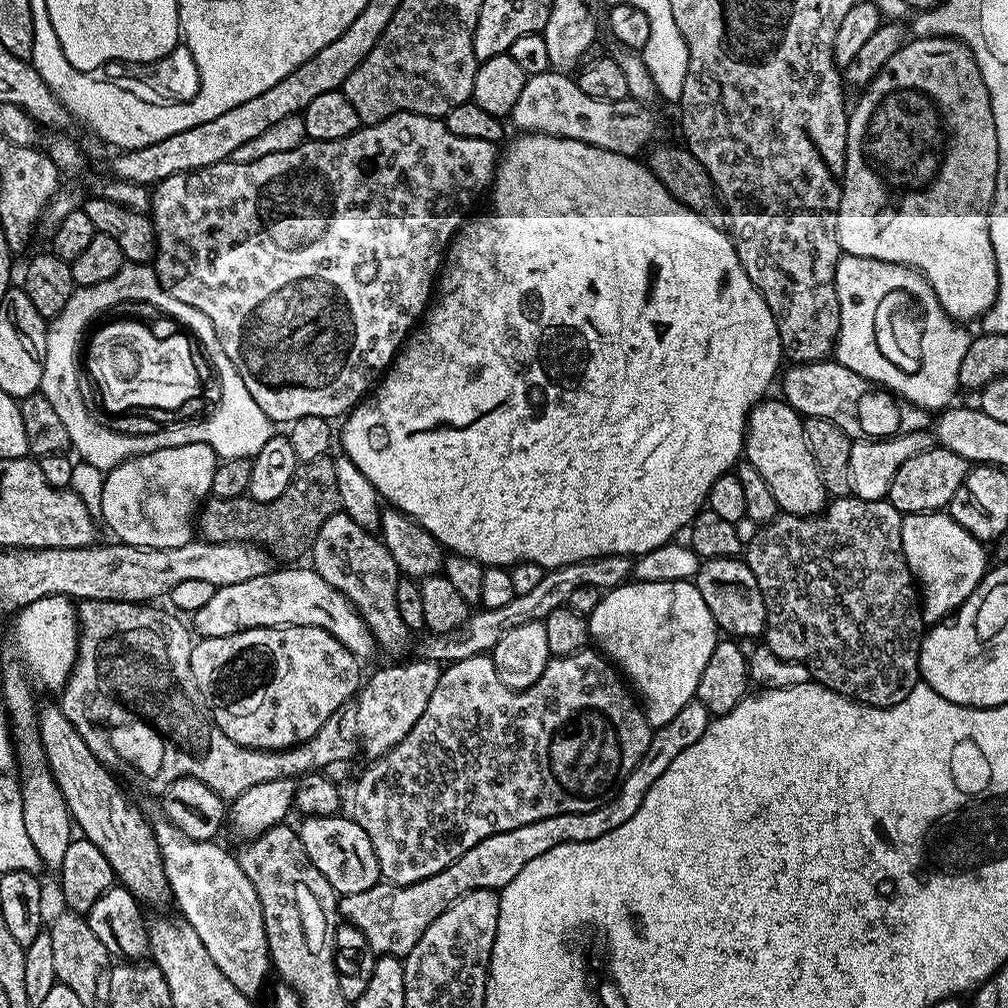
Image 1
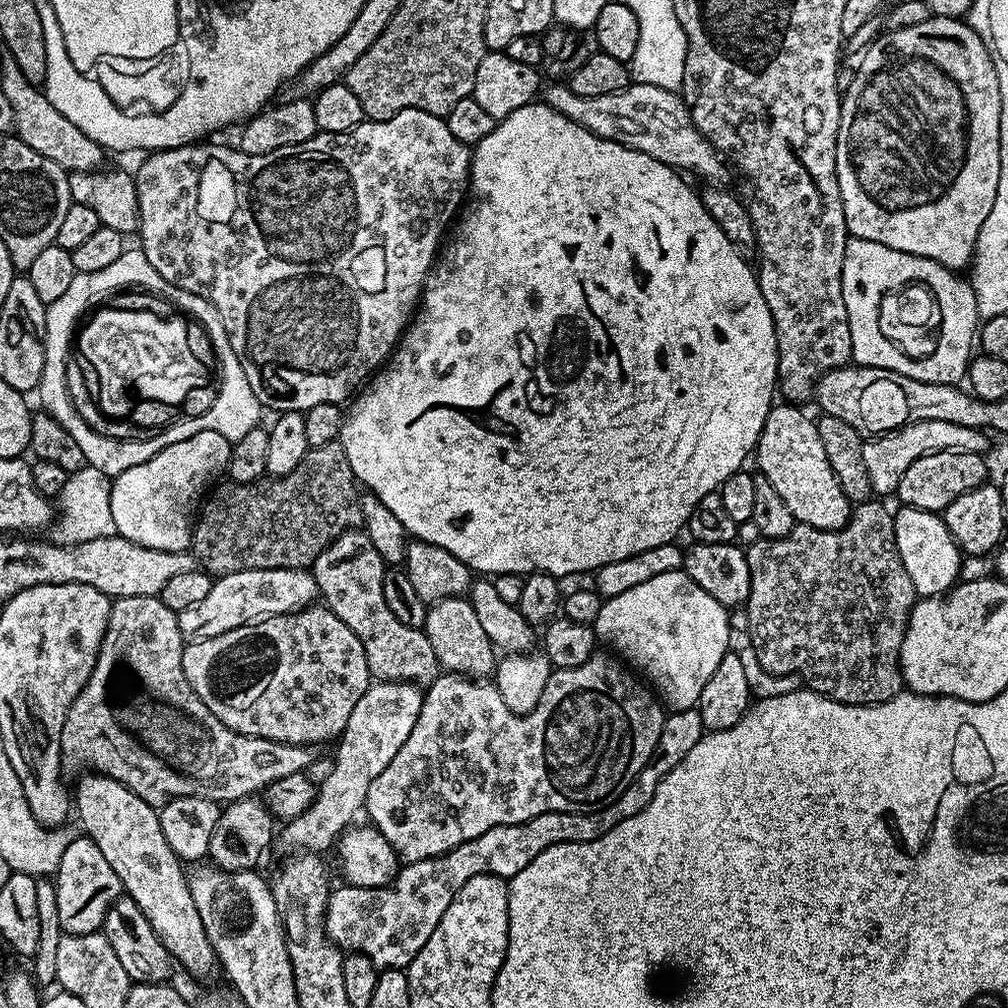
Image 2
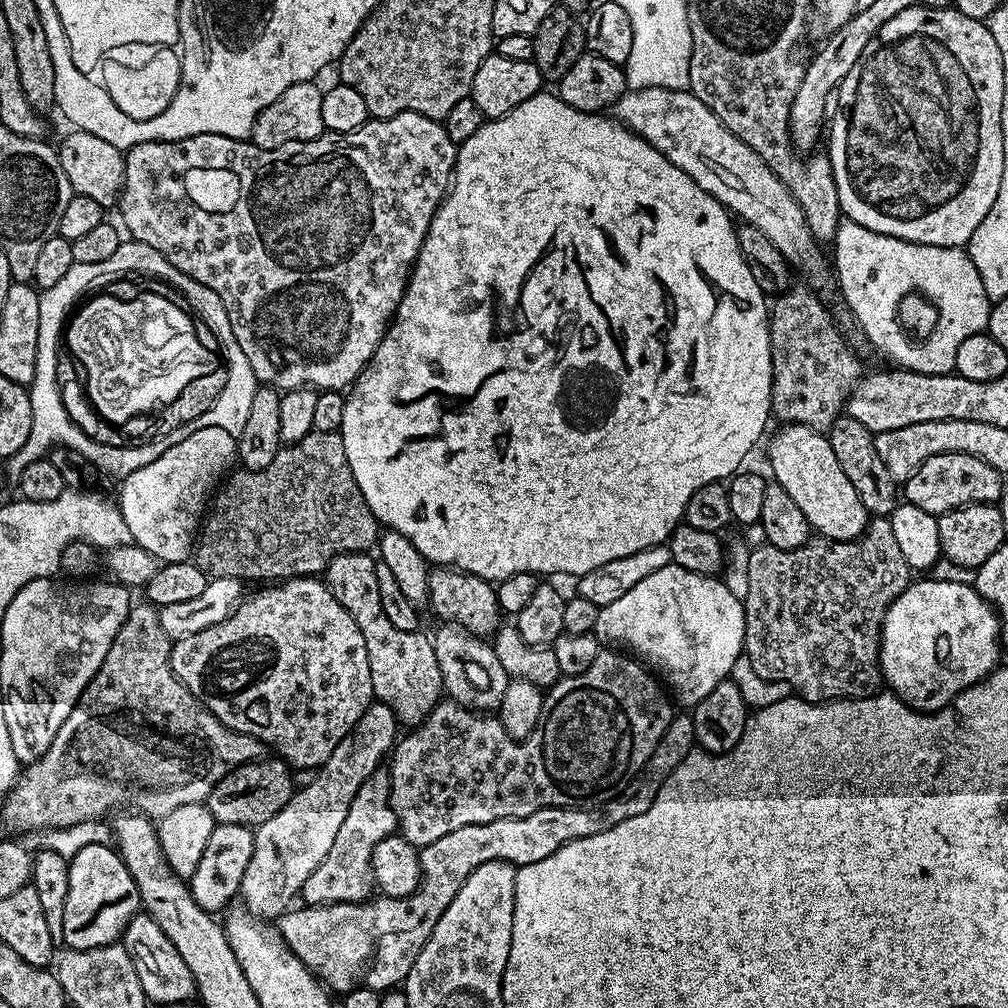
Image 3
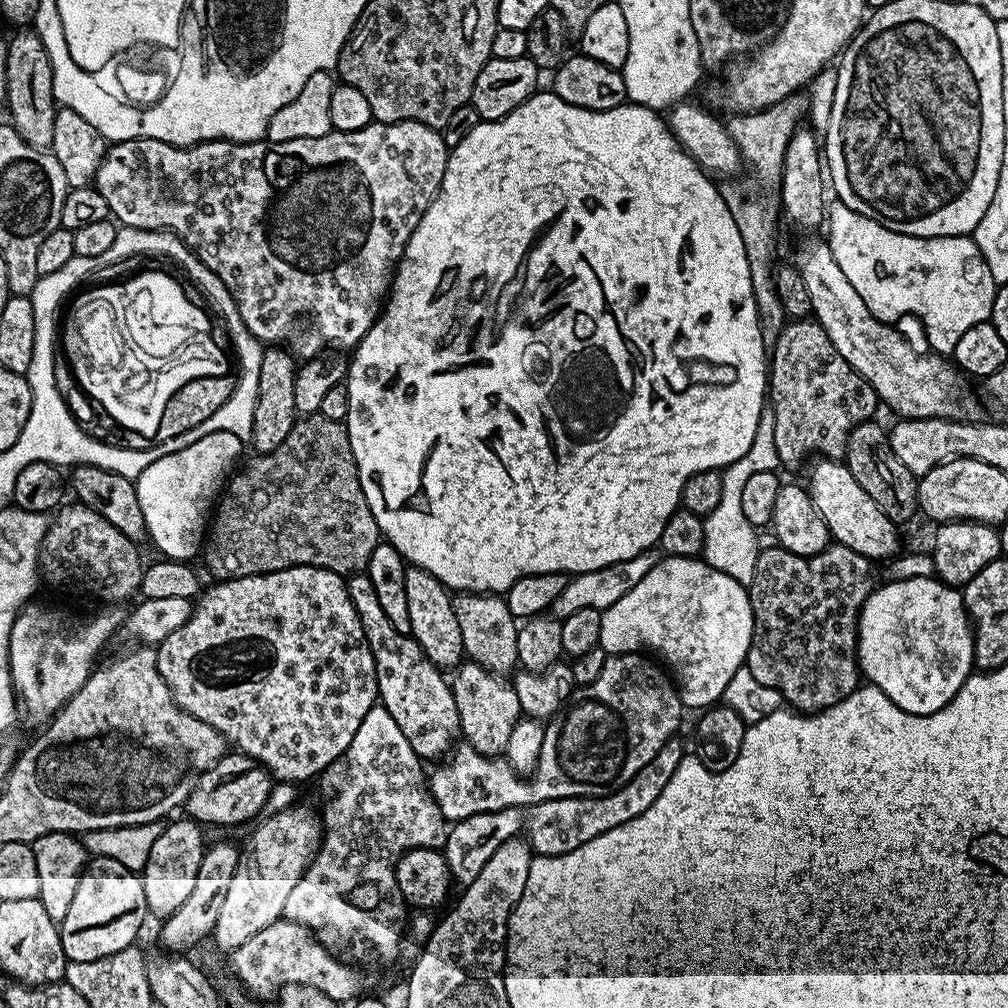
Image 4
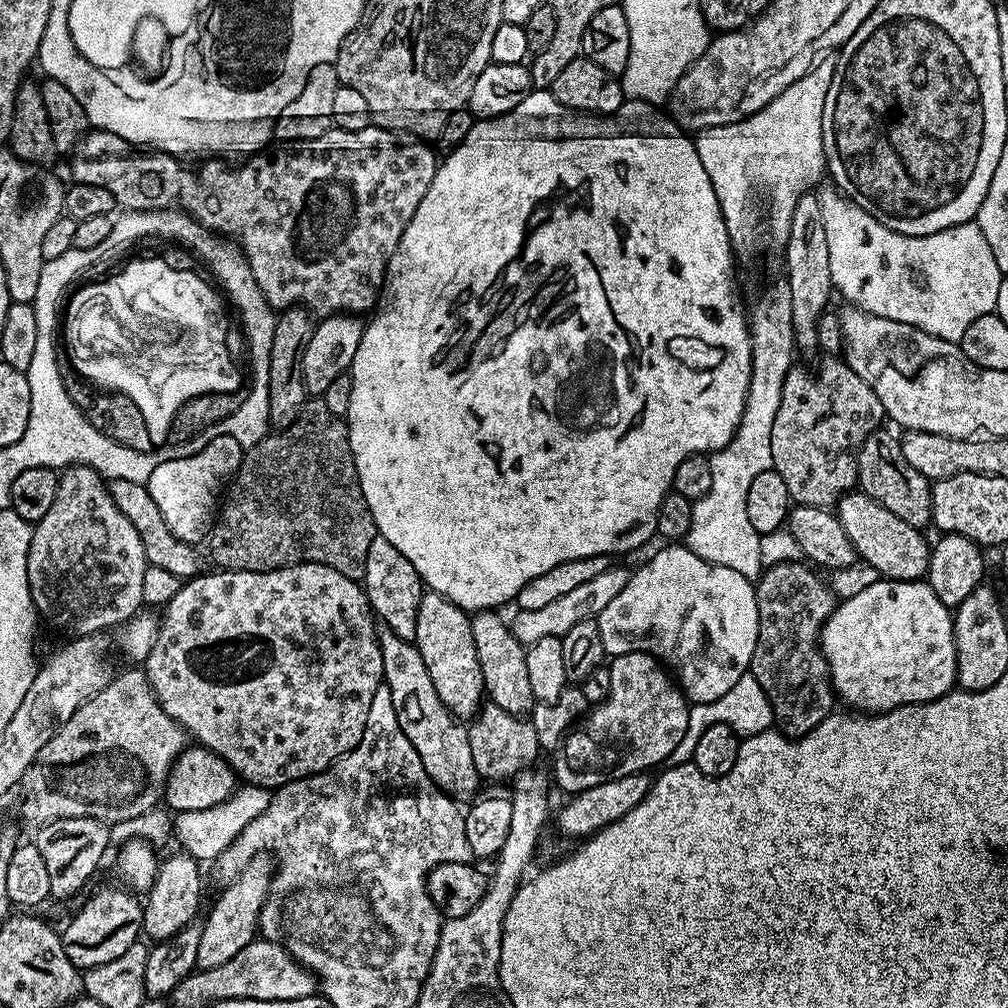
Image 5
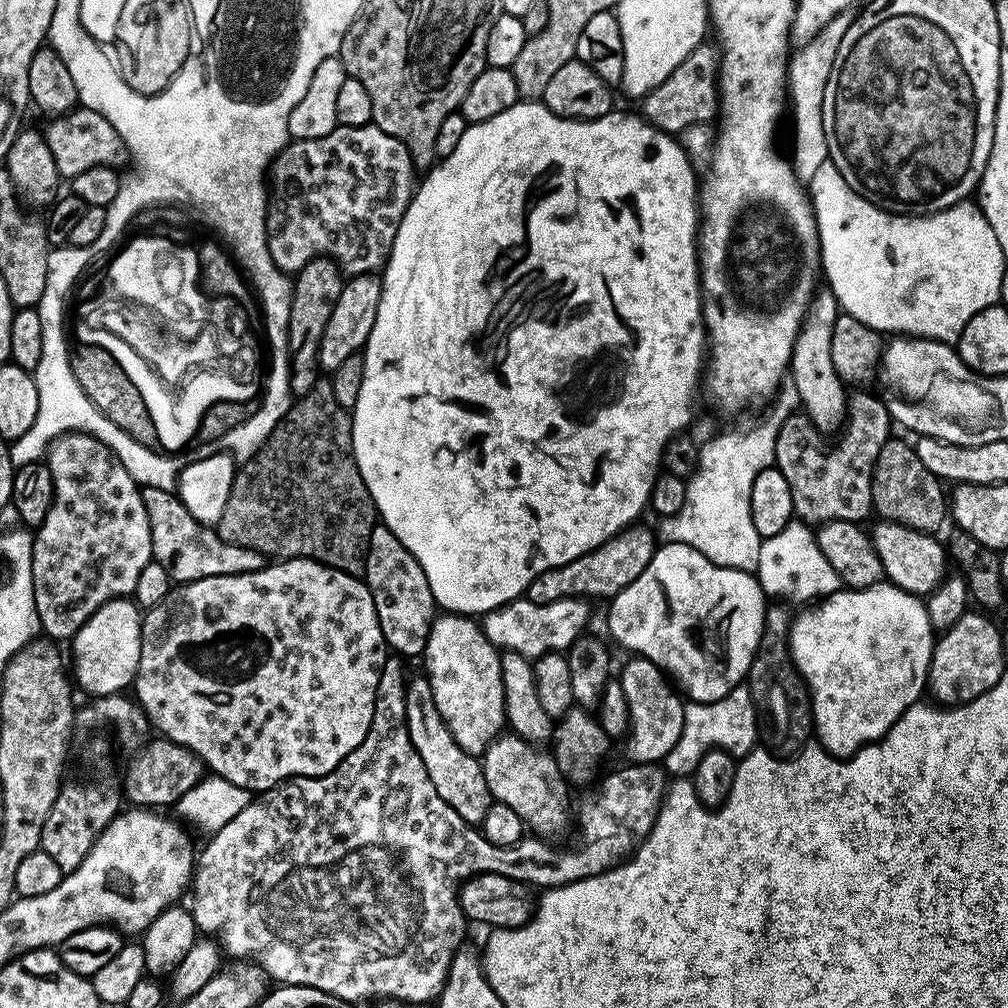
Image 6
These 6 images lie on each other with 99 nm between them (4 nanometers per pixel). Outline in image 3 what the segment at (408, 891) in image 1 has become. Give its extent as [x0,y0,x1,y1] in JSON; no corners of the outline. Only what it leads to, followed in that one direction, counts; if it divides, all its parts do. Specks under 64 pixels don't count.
[278,715,696,994]

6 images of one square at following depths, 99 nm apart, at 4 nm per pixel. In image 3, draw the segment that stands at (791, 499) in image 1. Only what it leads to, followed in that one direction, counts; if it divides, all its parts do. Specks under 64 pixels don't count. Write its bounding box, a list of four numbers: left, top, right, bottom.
[768,423,870,540]

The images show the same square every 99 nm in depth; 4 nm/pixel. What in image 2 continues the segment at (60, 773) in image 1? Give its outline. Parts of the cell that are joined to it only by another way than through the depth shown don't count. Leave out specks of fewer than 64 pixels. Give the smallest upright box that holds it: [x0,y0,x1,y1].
[74,774,217,976]

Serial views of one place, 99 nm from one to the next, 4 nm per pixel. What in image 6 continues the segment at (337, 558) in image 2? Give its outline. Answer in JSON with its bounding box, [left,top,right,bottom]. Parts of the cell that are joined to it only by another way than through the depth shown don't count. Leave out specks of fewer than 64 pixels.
[404,675,494,825]

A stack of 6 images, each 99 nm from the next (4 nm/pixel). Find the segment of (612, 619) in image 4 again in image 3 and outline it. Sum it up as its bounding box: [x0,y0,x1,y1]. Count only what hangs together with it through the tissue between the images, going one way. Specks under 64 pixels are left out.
[594,563,744,706]

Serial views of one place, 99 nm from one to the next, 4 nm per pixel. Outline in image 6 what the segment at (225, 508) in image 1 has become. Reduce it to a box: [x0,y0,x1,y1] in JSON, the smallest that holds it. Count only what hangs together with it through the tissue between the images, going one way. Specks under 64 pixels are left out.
[214,378,378,577]

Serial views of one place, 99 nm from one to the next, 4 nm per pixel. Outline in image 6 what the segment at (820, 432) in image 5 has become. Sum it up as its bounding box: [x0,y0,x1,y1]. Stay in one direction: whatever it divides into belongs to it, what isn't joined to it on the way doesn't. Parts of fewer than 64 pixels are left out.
[774,390,894,526]

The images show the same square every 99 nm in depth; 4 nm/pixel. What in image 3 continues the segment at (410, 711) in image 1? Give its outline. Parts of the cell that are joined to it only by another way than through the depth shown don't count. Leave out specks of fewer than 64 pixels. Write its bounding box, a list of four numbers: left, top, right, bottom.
[239,702,398,918]

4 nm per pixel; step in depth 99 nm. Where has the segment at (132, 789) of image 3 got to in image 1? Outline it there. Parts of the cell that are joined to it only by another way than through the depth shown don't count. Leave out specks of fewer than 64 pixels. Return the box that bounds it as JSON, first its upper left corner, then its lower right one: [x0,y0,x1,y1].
[58,600,358,798]

